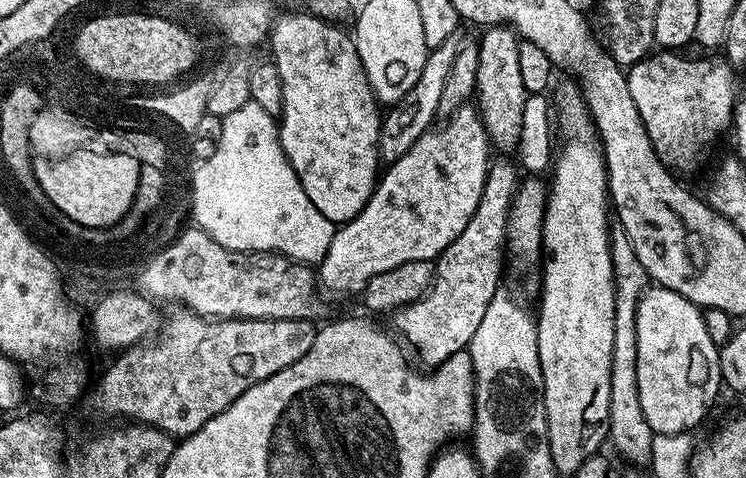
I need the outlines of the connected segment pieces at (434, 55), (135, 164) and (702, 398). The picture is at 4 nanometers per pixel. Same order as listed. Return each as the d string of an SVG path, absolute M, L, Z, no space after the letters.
M456 36L446 38L442 46L431 49L426 58L426 66L422 66L422 74L418 74L418 82L406 90L406 94L398 103L391 105L383 113L380 121L380 158L385 165L393 164L423 132L433 127L432 119L438 116L438 102L442 99L442 89L446 87L446 78L450 75L450 66L454 66L454 58L458 54L461 41Z
M77 150L72 153L68 153L65 156L58 157L56 159L37 159L35 161L35 170L37 180L40 183L42 190L46 192L46 197L50 198L53 202L53 206L58 210L62 210L62 214L66 219L73 219L74 222L78 222L84 228L112 228L120 223L120 219L130 210L130 206L134 202L134 194L138 190L138 178L140 177L141 163L131 155L128 150L121 150L122 152L88 152L92 150Z
M659 286L649 287L638 302L636 311L638 330L638 398L642 398L642 414L650 422L653 433L662 436L678 436L691 433L695 424L704 420L712 408L716 395L722 392L720 378L720 349L706 330L704 313L698 305L674 294L674 290Z

